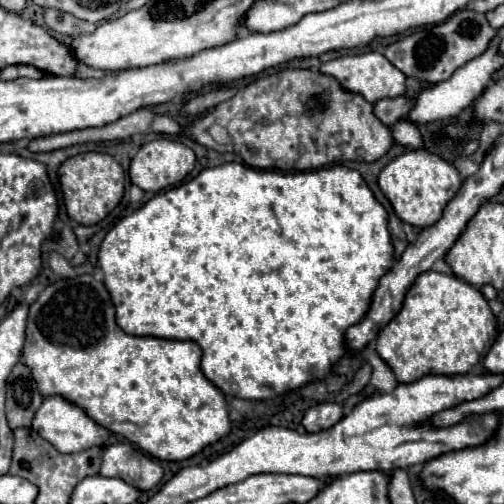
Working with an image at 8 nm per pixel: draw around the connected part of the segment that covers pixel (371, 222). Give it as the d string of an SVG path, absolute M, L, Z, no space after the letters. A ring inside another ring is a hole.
M225 163L219 167L203 169L195 179L177 187L165 189L149 199L143 207L123 217L105 235L99 247L99 267L103 271L103 283L115 305L115 321L129 335L151 335L161 339L191 339L203 349L201 371L219 387L225 395L243 399L273 399L285 391L303 387L315 379L327 375L345 353L345 331L359 323L371 303L373 291L379 279L391 269L393 245L387 229L387 211L373 197L371 189L359 175L359 171L335 165L319 171L279 173L261 171L243 163Z

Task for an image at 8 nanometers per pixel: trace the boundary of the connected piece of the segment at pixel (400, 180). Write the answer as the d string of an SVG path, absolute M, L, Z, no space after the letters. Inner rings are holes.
M413 149L407 153L401 153L395 157L381 173L379 173L379 189L393 205L395 215L413 227L429 227L433 225L441 213L443 207L455 197L455 193L461 187L461 175L459 171L443 161L439 155L427 151L427 149Z

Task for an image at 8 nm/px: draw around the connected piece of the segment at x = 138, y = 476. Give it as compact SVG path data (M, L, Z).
M115 443L103 451L99 475L117 477L139 491L149 491L163 479L163 469L155 459L135 449L131 443Z

